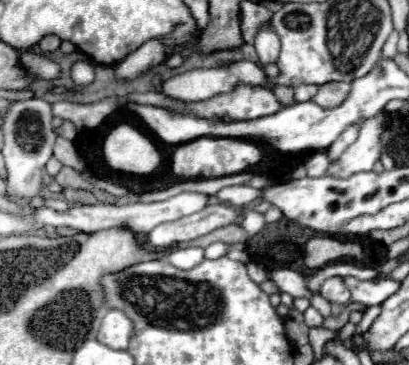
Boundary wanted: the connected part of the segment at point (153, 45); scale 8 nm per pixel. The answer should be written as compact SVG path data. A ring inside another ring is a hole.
M150 39L116 65L116 77L134 79L144 71L158 67L160 63L164 63L164 59L166 59L166 45L160 39Z

